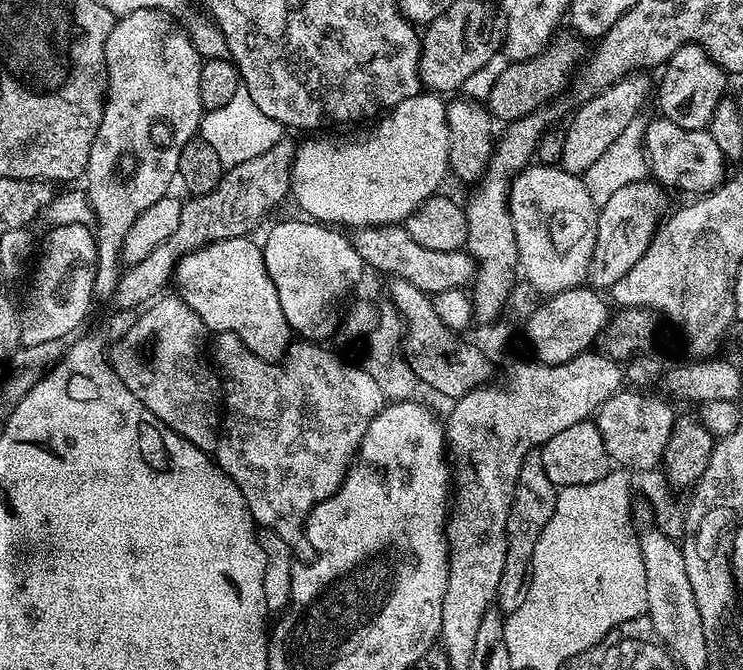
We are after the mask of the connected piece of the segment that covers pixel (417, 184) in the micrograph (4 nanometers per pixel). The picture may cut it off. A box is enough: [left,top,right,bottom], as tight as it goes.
[290,92,447,230]

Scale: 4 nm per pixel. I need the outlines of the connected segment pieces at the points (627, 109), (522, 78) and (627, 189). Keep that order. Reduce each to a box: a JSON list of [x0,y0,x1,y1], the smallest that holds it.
[[559,73,650,175],[486,32,586,123],[589,178,667,290]]

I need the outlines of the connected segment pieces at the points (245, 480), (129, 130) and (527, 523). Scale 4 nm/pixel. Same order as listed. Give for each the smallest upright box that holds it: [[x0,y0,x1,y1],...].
[[214,332,384,557],[86,8,205,293],[496,450,557,614]]

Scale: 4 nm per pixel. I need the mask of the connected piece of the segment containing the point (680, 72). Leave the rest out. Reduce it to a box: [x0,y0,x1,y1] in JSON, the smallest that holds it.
[659,44,726,130]

